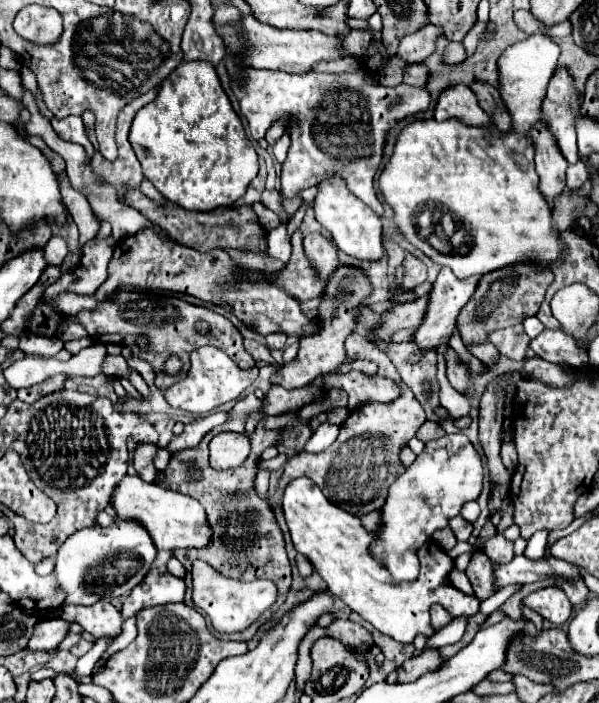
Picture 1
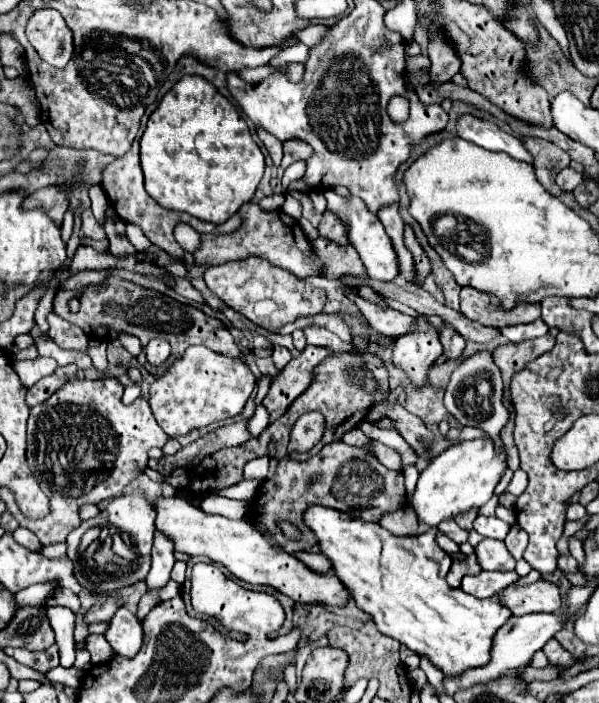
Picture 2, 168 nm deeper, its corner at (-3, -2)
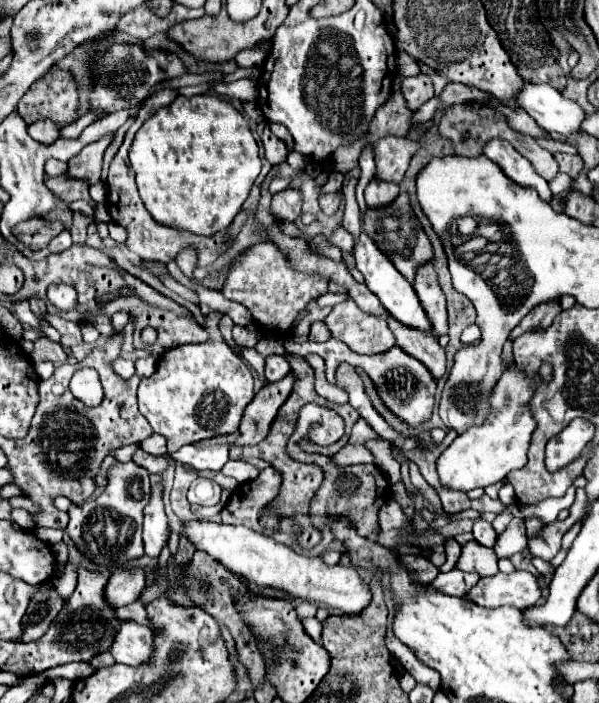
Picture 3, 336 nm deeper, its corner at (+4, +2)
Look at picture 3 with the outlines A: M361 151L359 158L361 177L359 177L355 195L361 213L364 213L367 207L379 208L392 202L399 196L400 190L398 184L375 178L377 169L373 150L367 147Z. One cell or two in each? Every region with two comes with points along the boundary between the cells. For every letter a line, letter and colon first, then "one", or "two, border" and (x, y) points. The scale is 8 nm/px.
A: two, border (374, 177), (367, 182), (363, 190), (364, 201), (367, 206)

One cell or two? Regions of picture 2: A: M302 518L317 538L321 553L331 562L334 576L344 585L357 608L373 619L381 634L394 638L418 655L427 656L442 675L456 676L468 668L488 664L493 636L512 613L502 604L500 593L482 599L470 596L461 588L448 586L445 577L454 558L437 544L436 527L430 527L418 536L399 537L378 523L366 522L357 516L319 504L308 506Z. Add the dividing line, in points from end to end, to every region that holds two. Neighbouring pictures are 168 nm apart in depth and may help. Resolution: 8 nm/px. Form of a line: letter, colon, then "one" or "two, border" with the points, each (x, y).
A: one

